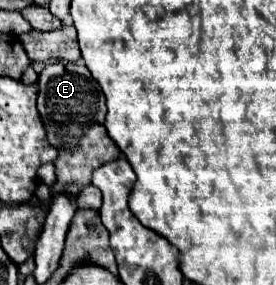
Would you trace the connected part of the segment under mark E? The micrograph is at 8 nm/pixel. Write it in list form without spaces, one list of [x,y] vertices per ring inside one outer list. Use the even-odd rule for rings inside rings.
[[[50,63],[40,71],[38,83],[38,111],[46,125],[50,145],[60,151],[58,159],[54,161],[56,183],[52,187],[52,193],[66,191],[74,199],[84,185],[90,185],[94,169],[120,157],[118,145],[110,139],[104,127],[106,99],[98,83],[82,63]]]

